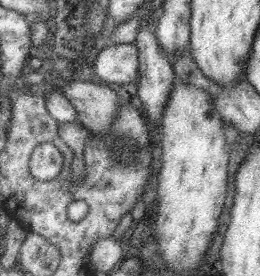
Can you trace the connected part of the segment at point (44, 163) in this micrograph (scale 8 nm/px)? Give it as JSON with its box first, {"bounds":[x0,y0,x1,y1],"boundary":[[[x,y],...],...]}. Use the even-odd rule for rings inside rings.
{"bounds":[29,146,64,180],"boundary":[[[37,146],[29,160],[29,174],[36,179],[51,180],[61,174],[64,156],[57,146]]]}

